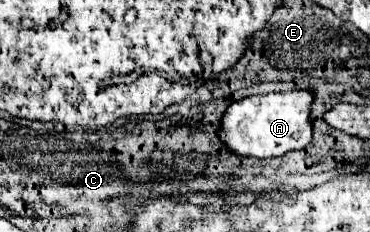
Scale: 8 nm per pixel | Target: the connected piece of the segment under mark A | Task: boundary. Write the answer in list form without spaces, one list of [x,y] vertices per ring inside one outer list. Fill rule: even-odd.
[[[306,90],[292,92],[272,92],[262,96],[248,96],[238,102],[232,102],[224,116],[220,118],[218,138],[220,142],[238,156],[254,156],[254,158],[270,158],[282,156],[290,150],[302,150],[312,138],[310,124],[310,108],[312,94]]]

